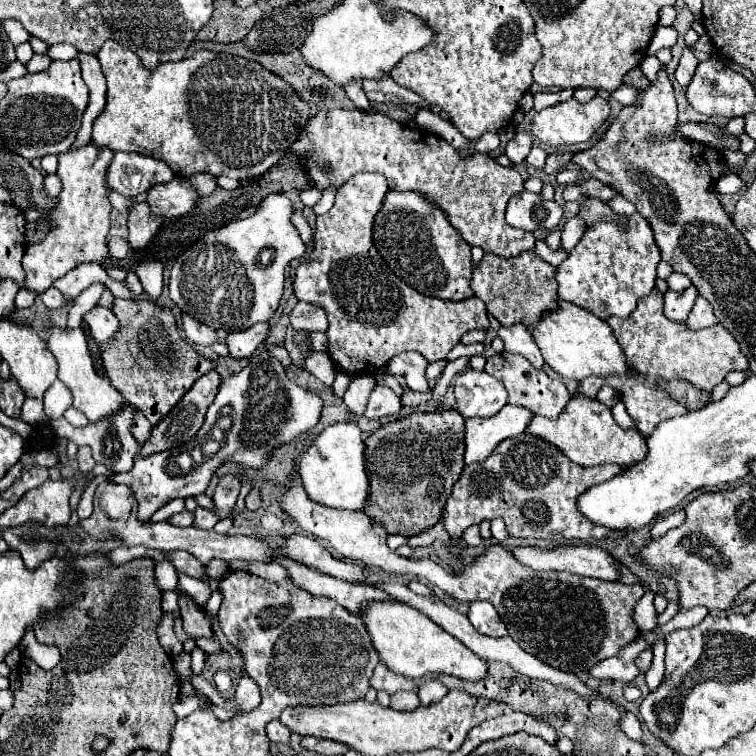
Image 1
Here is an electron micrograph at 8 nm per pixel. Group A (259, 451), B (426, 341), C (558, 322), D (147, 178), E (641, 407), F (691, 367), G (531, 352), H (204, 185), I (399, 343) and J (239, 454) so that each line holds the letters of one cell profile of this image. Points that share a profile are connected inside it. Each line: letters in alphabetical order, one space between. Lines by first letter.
A J
B I
C
D
E F
G
H

